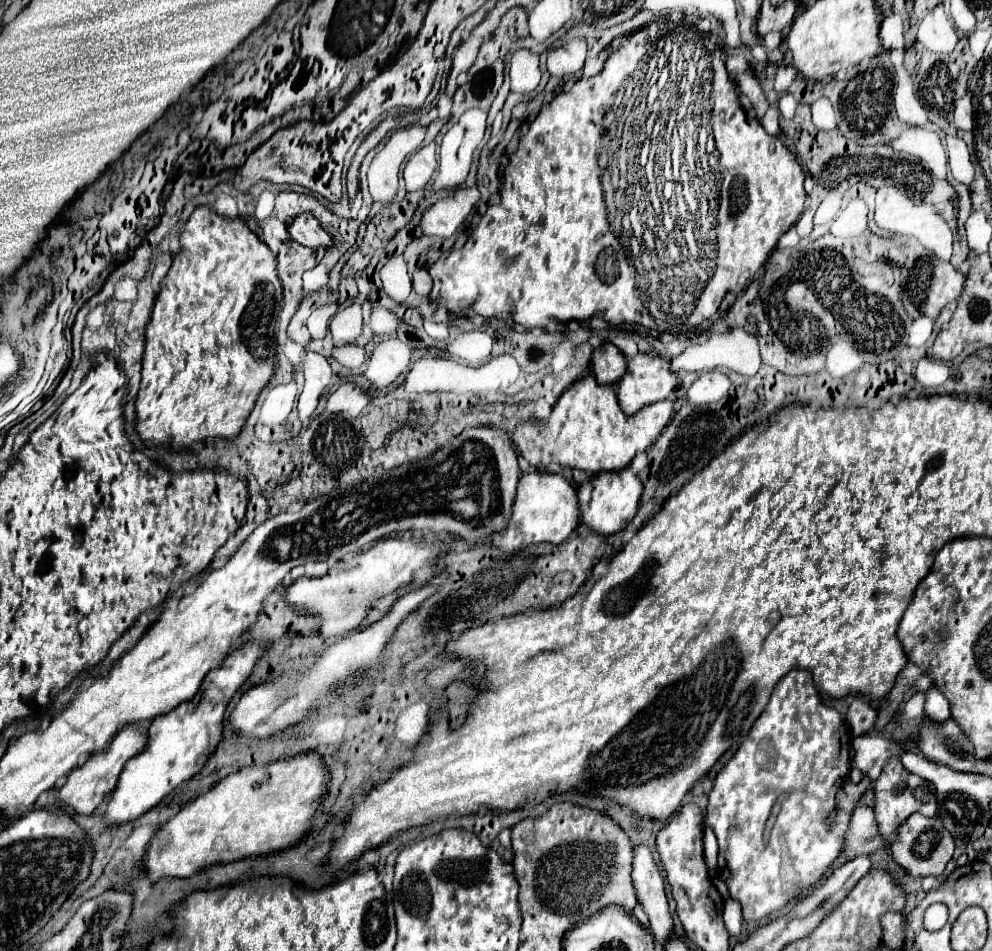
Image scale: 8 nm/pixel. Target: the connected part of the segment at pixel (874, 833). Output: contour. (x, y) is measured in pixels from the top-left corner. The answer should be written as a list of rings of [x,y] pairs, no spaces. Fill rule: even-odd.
[[[858,802],[850,820],[850,830],[846,832],[846,850],[842,850],[842,854],[852,860],[858,854],[872,854],[874,850],[884,848],[884,844],[886,840],[878,832],[872,808]]]

